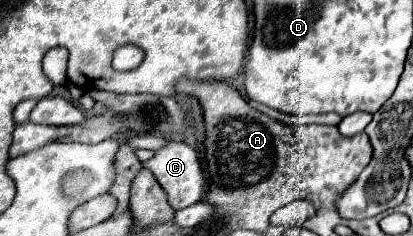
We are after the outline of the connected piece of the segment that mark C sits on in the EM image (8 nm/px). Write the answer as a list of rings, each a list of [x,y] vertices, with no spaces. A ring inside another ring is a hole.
[[[167,141],[165,147],[157,149],[155,155],[143,163],[159,181],[159,185],[165,189],[167,193],[167,201],[173,209],[185,209],[193,203],[199,203],[205,197],[207,191],[207,181],[203,177],[201,171],[201,163],[197,157],[197,151],[193,147],[189,147],[183,141]]]

